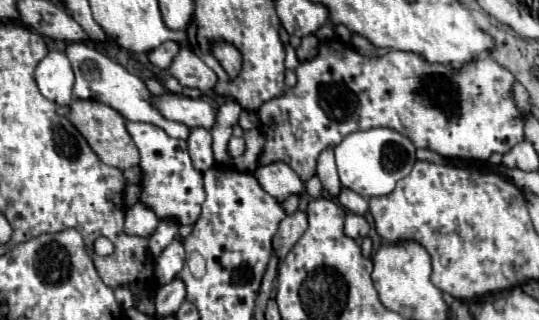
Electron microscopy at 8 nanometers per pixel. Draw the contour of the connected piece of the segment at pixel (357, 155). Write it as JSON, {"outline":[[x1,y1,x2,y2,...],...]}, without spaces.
{"outline":[[386,127,356,131,348,135,340,145,336,145,334,153,342,185,346,189,360,193,364,199,392,193,396,183,404,179,416,163,416,147,412,145,412,141,408,141,408,137,396,133,394,129]]}

